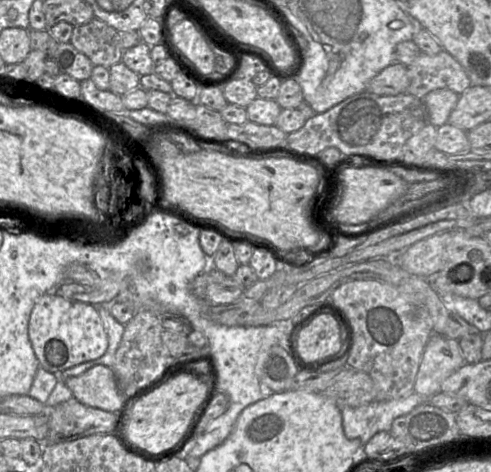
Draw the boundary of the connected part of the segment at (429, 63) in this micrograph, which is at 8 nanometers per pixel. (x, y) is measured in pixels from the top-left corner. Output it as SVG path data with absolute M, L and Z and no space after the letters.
M447 51L437 55L421 53L410 65L407 93L419 99L435 89L449 89L458 95L471 86L462 65Z

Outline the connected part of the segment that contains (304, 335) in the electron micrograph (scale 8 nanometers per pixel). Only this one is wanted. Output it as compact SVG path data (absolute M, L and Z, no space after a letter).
M323 313L298 331L295 345L304 364L316 365L344 349L345 332L331 314Z

